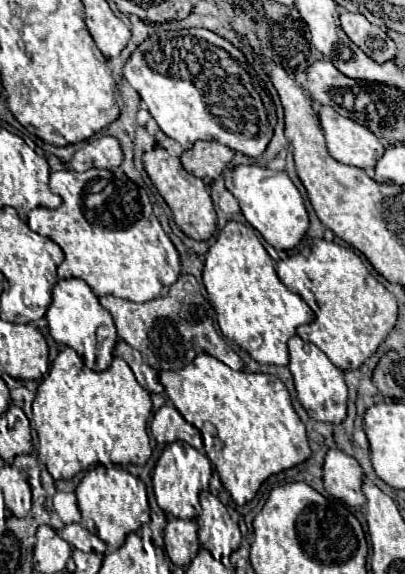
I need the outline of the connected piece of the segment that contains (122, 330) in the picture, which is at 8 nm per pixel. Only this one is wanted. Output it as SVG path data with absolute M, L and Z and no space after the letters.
M182 274L170 288L170 292L162 298L148 300L142 304L122 300L116 296L102 296L100 304L112 314L118 338L136 348L144 362L150 364L156 372L160 370L180 370L190 364L198 354L210 354L222 360L232 370L242 370L244 364L240 356L232 350L232 346L216 332L212 318L206 308L208 302L200 292L200 284L194 276Z

